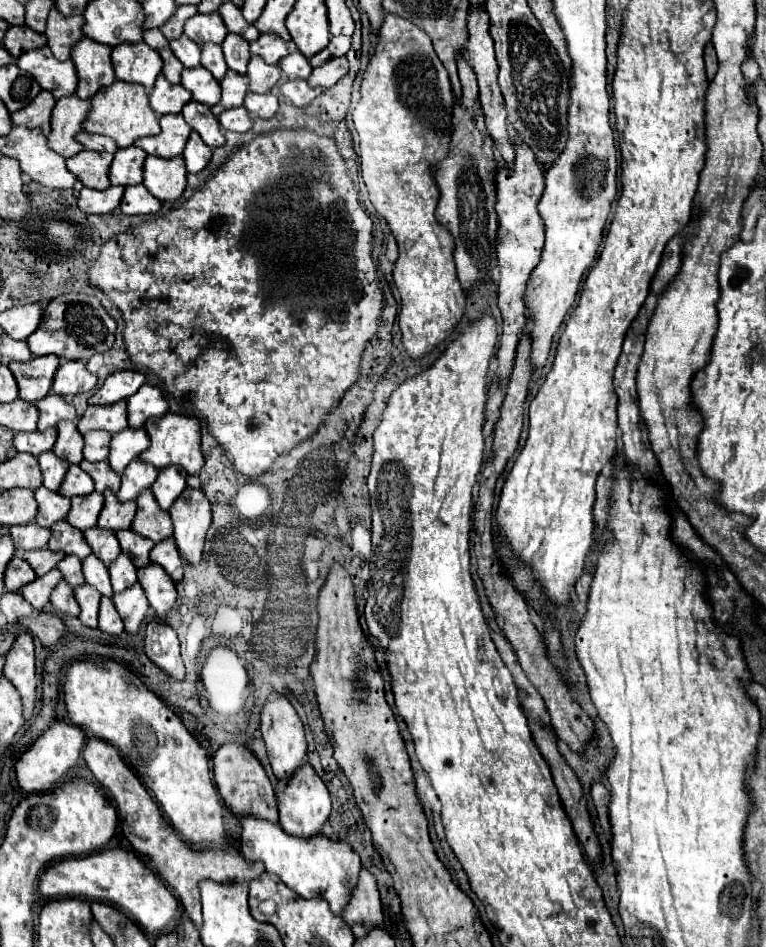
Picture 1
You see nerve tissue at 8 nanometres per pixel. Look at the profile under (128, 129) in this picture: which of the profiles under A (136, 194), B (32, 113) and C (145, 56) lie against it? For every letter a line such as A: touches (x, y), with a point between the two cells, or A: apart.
A: apart
B: apart
C: touches (133, 82)

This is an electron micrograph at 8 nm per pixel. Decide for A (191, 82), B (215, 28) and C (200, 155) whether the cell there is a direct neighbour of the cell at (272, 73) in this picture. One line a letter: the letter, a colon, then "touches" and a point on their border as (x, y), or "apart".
A: apart
B: apart
C: apart

